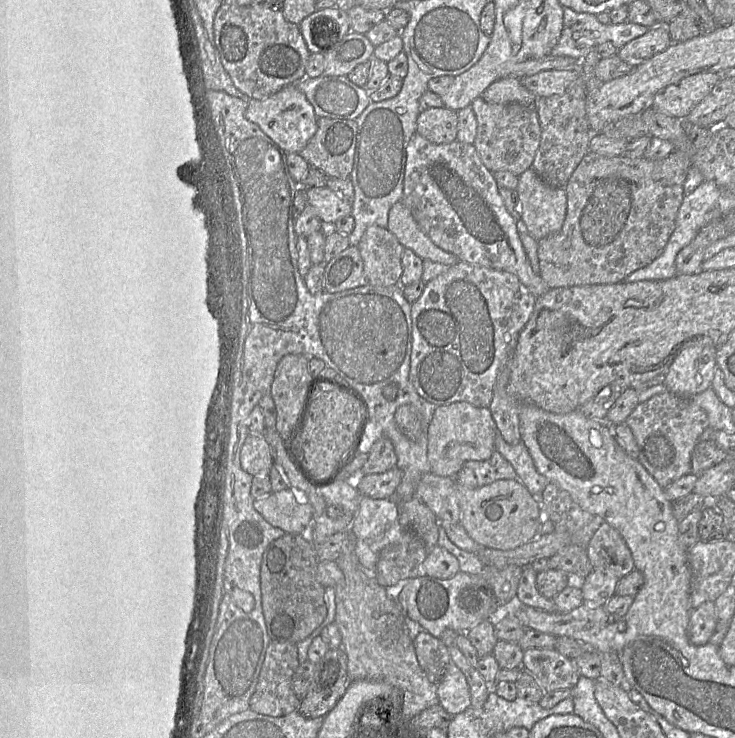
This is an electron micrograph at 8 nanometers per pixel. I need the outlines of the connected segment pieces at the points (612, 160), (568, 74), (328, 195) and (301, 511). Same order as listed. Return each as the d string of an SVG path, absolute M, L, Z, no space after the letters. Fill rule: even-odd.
M673 150L666 158L660 160L649 160L643 157L629 158L622 155L608 157L588 152L574 170L564 188L567 196L567 209L561 230L538 241L539 275L548 287L552 289L620 283L631 273L654 261L663 252L674 230L675 219L684 198L683 184L691 166L689 155L679 150Z
M544 70L520 79L521 83L537 97L562 94L579 77L577 70Z
M328 187L306 190L307 204L314 207L323 222L335 223L338 219L351 215L352 205L343 201Z
M291 487L255 499L253 505L269 524L285 533L307 533L311 526L313 507Z

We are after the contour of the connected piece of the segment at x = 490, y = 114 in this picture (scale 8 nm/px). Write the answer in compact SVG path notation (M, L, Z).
M481 95L470 106L477 121L473 145L483 165L492 173L506 170L516 176L531 168L541 139L541 127L535 108L520 103L488 103Z

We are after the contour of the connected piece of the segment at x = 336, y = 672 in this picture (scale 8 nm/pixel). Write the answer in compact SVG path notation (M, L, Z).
M328 649L316 663L307 694L300 700L297 711L306 718L325 717L345 693L350 681L347 658L342 649Z

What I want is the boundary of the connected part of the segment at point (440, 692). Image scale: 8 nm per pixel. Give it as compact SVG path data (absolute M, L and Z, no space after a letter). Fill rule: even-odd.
M452 662L445 668L440 681L436 684L439 705L455 716L471 705L470 690L462 671Z

